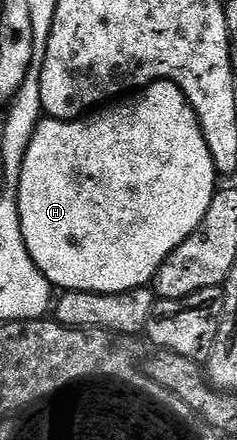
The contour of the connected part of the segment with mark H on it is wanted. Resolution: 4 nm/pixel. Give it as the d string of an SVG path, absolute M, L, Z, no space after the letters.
M157 80L147 88L139 88L127 95L121 102L111 103L93 113L94 124L82 124L81 119L52 120L43 119L36 134L32 138L32 146L28 146L28 154L24 158L24 166L20 174L20 190L18 205L24 230L24 242L28 246L28 254L32 254L32 262L49 278L55 289L67 292L127 292L133 288L145 288L153 281L156 270L200 226L200 222L208 214L208 206L212 206L212 198L220 177L212 162L212 154L208 150L208 142L202 133L198 115L188 98L171 80Z

